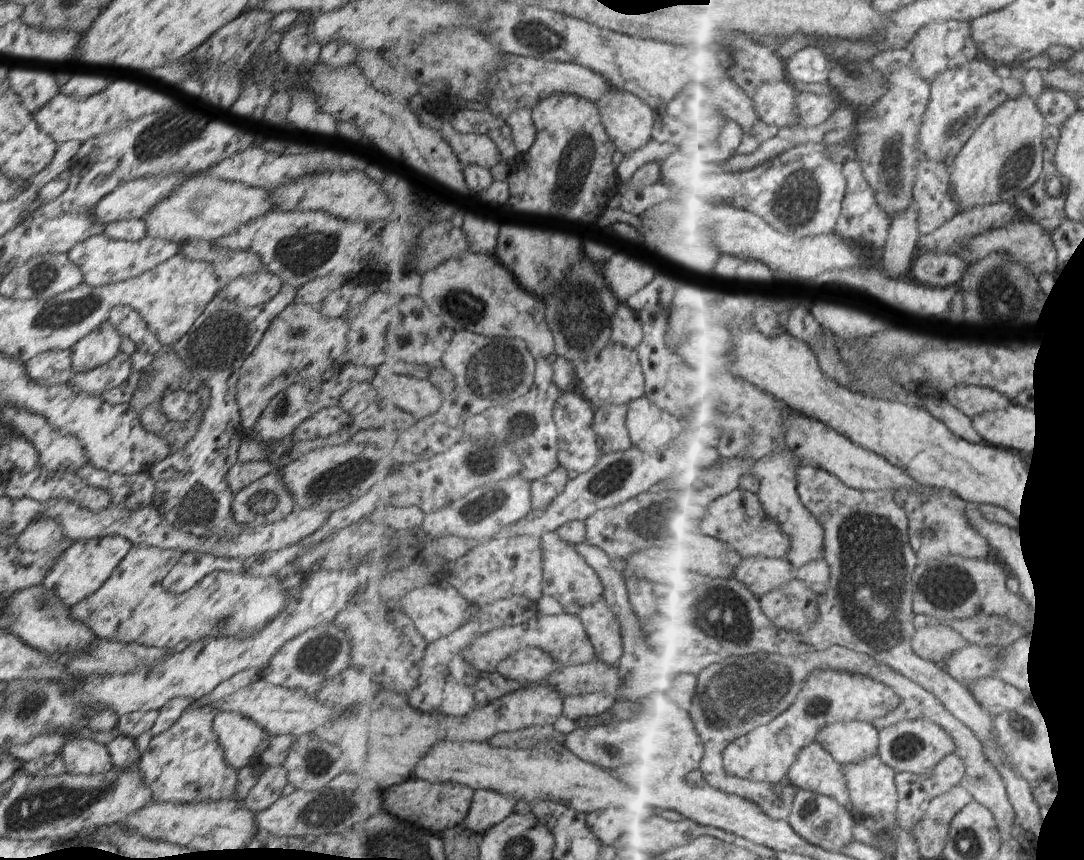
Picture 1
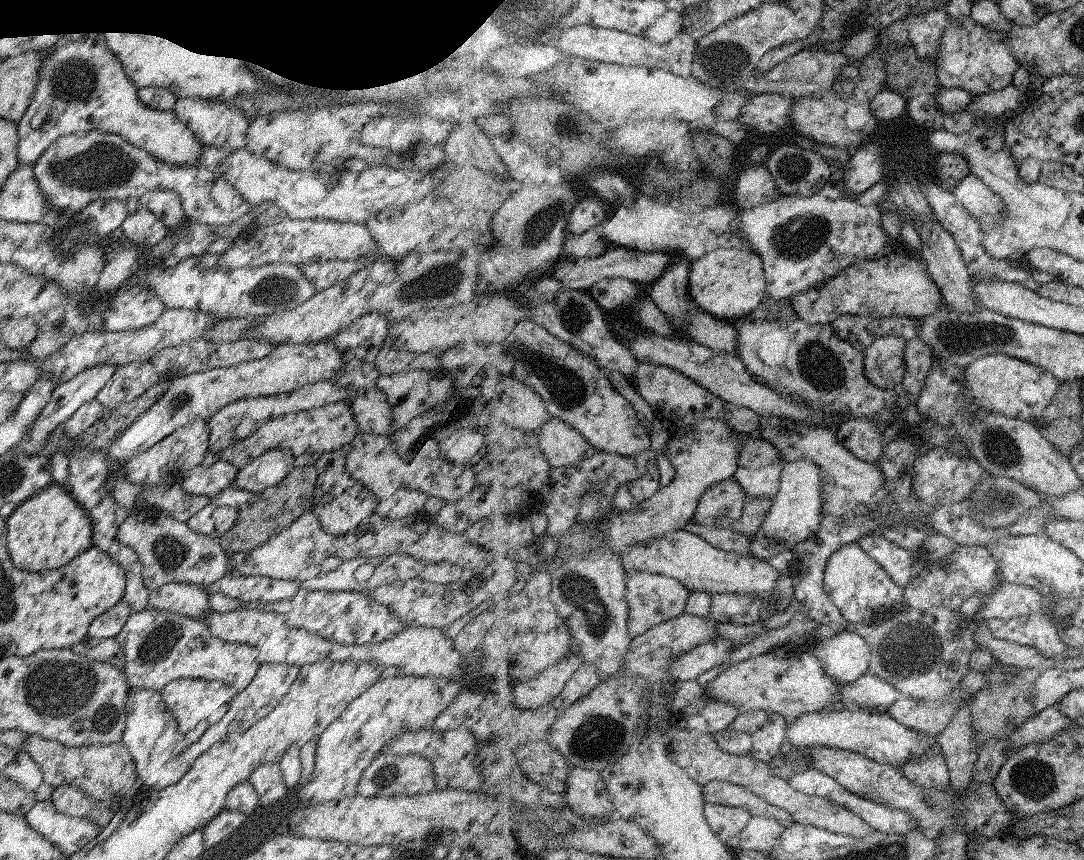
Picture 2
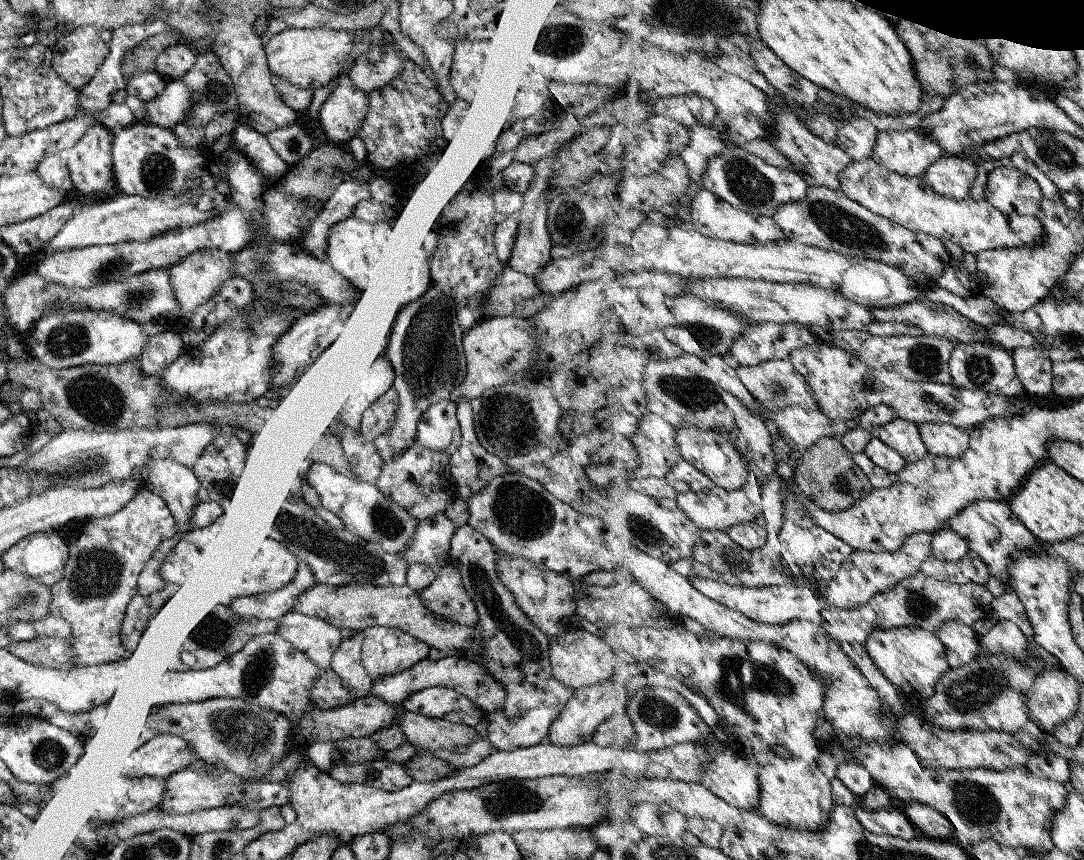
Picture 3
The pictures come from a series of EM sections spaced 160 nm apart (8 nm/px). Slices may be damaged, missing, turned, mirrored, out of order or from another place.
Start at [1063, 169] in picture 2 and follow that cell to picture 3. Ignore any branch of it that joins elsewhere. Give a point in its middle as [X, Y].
[15, 156]

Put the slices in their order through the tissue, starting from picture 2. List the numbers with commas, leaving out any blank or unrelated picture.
2, 3, 1

